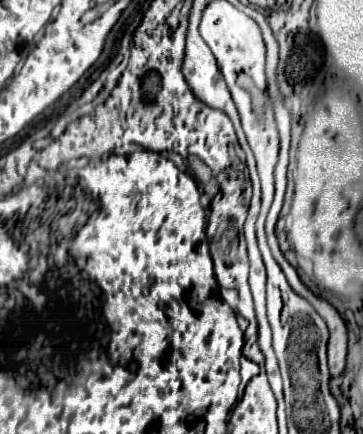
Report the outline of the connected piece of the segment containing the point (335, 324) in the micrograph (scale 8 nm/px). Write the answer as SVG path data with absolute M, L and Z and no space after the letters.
M317 297L317 313L323 317L329 329L329 373L331 377L337 377L345 369L345 355L347 355L347 327L341 315L335 307L331 307L327 301Z

